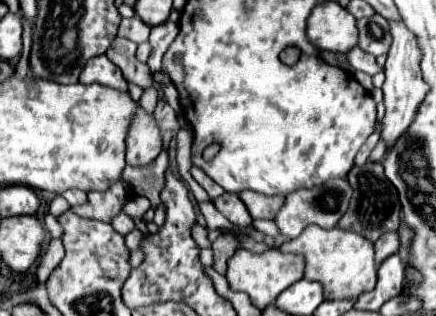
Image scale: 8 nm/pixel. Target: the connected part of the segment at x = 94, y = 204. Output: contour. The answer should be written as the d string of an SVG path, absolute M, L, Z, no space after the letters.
M120 180L104 192L88 192L88 202L72 210L84 218L110 222L118 212L122 212L122 204L128 200L126 196L128 196L128 186Z

